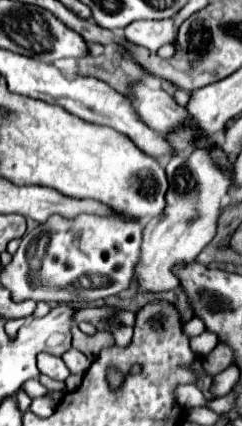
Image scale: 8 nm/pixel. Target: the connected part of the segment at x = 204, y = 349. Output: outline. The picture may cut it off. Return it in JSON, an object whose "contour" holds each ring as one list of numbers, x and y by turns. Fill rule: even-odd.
{"contour":[[205,331,205,333,201,333,201,335,197,335,197,337,193,337,191,339,191,349,199,355,199,357,205,357,205,355,209,355,211,351,213,351,213,347,217,345,217,335,215,333,211,333,211,331]]}

